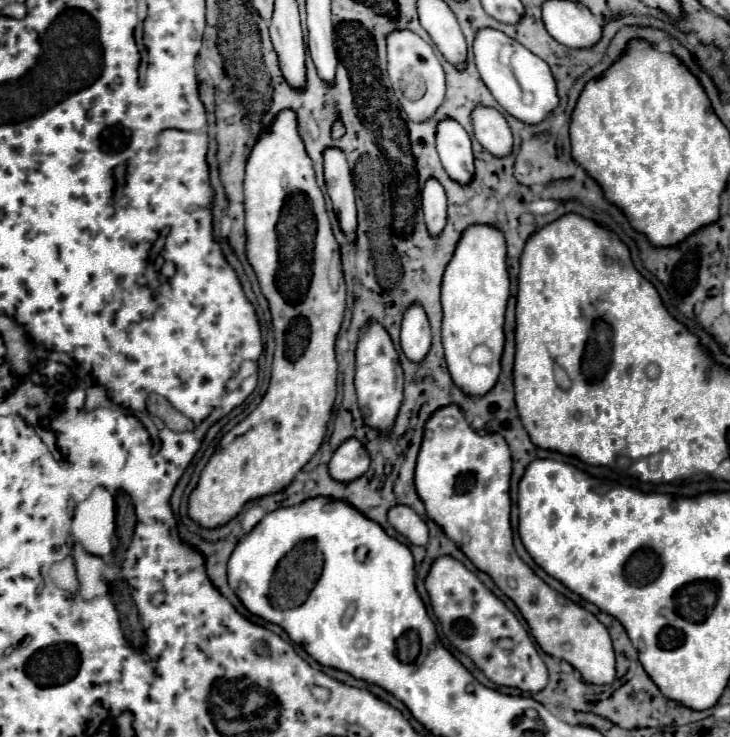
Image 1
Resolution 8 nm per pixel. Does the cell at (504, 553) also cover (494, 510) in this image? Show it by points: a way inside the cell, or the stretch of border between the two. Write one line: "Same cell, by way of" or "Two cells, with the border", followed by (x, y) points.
Same cell, by way of (502, 529)

